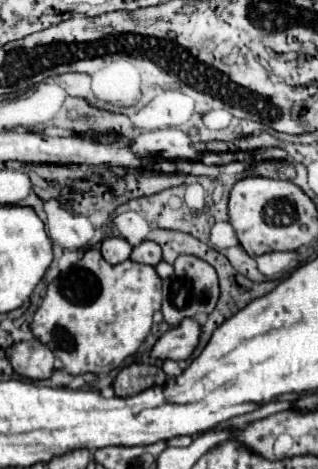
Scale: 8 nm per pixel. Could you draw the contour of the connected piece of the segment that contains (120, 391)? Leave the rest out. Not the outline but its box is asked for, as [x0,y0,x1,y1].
[113,364,167,398]

